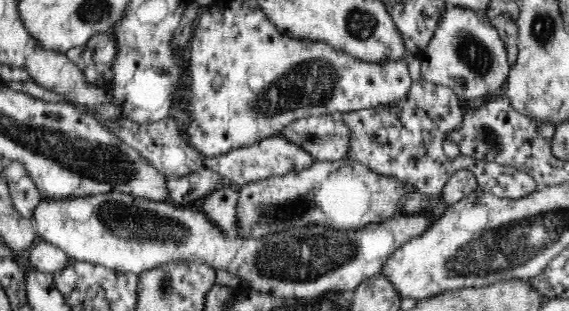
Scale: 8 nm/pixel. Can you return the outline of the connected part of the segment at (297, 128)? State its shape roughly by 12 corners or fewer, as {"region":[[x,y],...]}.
{"region":[[337,114],[294,120],[280,135],[316,161],[348,157]]}

